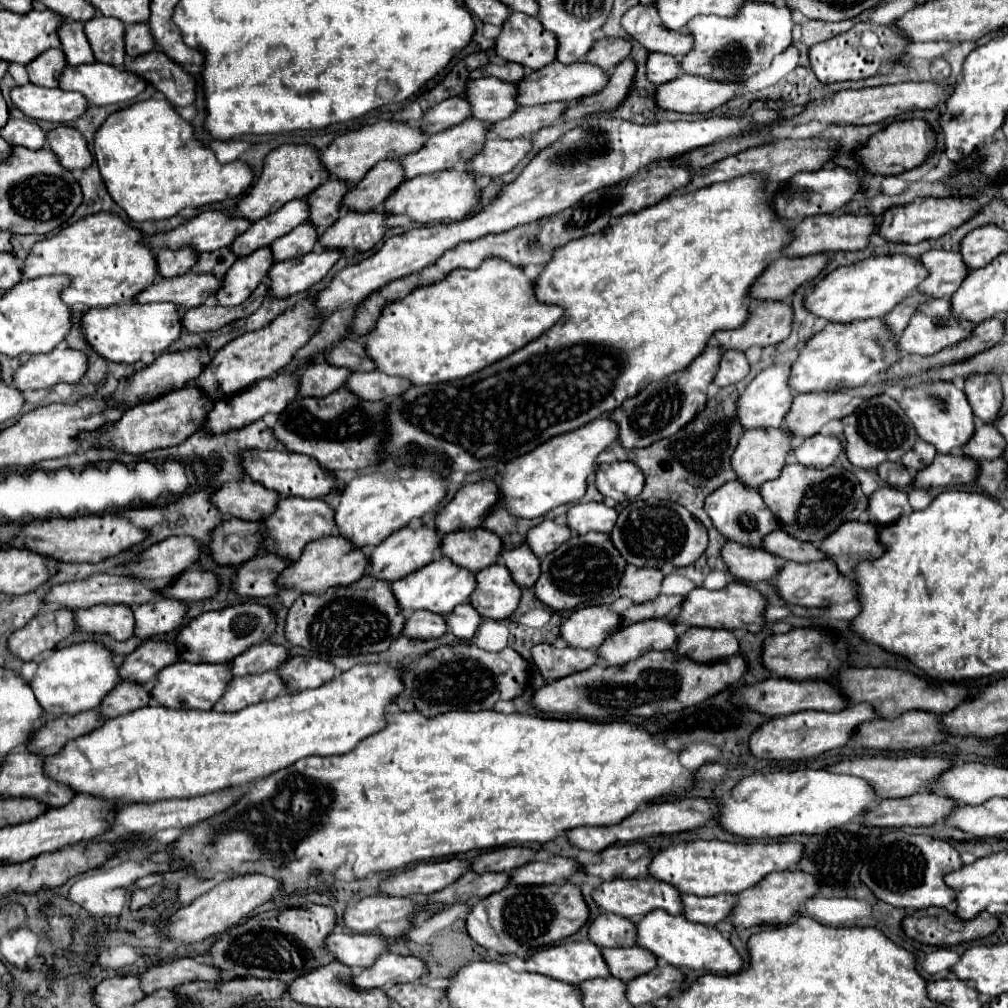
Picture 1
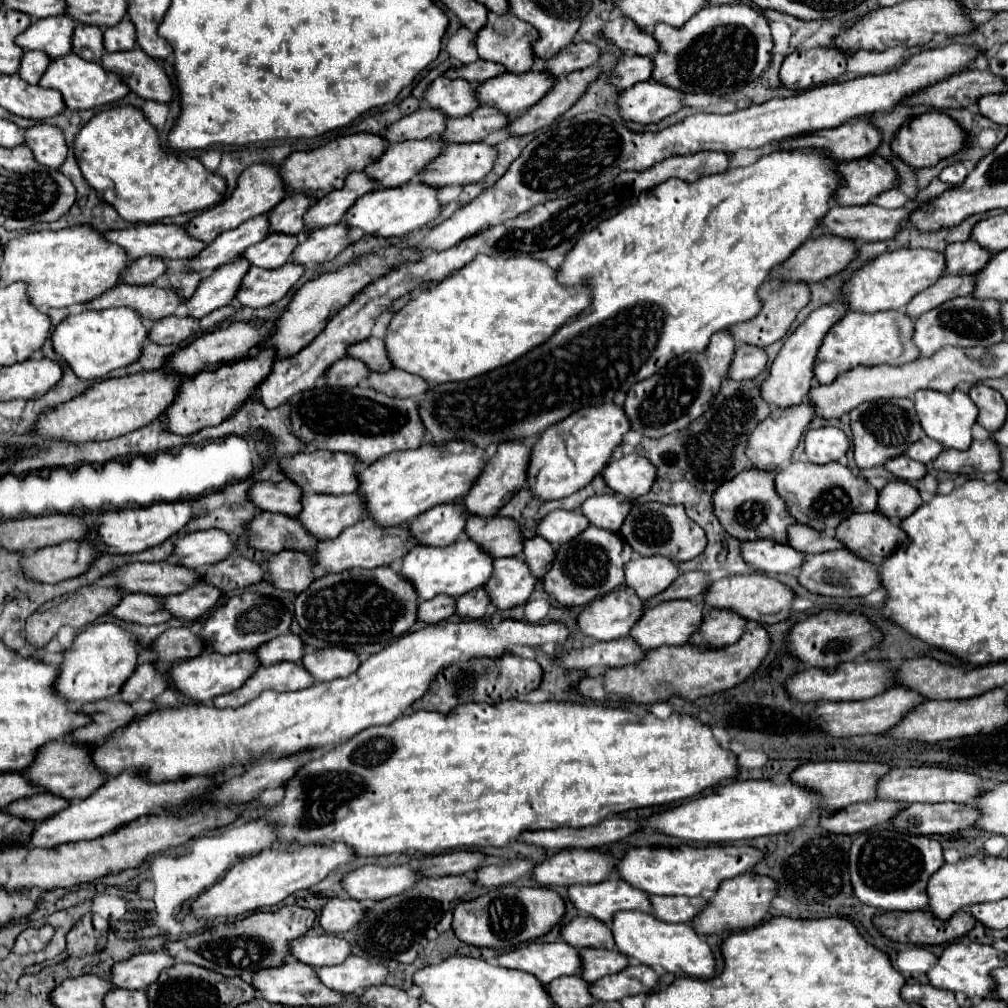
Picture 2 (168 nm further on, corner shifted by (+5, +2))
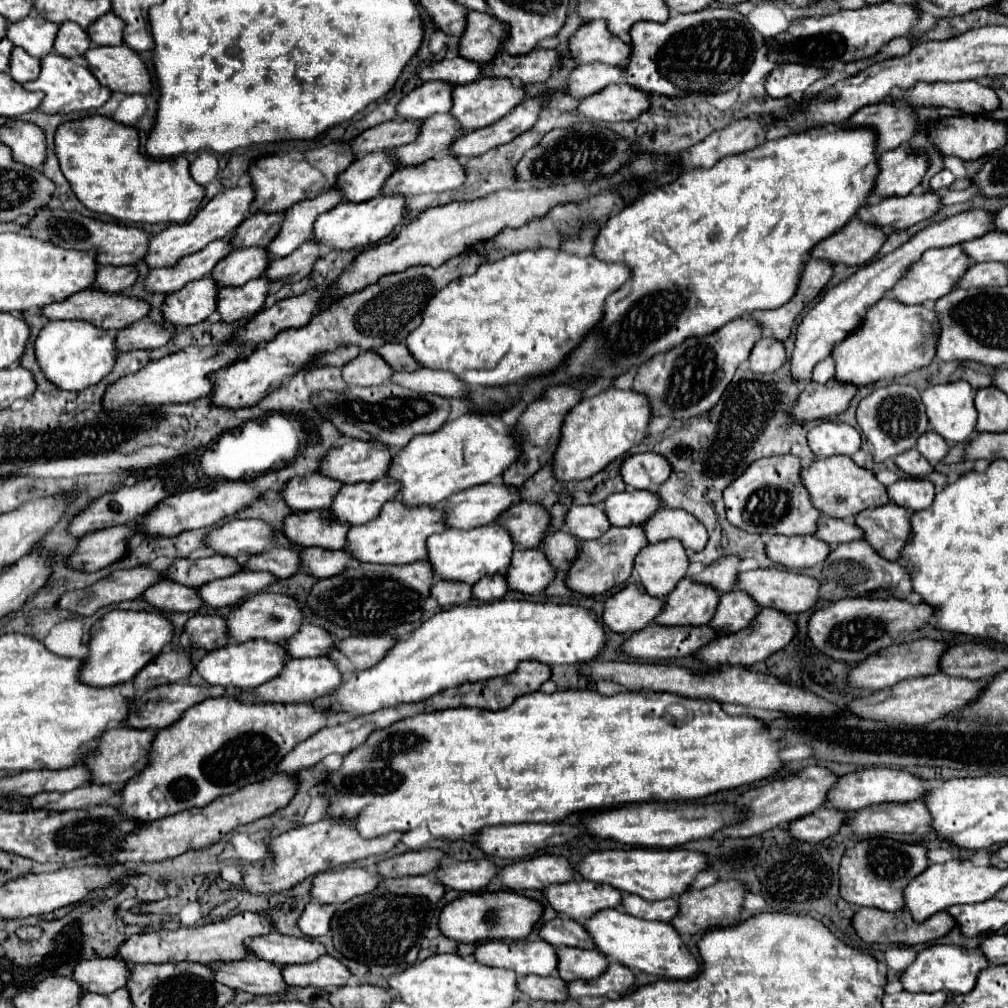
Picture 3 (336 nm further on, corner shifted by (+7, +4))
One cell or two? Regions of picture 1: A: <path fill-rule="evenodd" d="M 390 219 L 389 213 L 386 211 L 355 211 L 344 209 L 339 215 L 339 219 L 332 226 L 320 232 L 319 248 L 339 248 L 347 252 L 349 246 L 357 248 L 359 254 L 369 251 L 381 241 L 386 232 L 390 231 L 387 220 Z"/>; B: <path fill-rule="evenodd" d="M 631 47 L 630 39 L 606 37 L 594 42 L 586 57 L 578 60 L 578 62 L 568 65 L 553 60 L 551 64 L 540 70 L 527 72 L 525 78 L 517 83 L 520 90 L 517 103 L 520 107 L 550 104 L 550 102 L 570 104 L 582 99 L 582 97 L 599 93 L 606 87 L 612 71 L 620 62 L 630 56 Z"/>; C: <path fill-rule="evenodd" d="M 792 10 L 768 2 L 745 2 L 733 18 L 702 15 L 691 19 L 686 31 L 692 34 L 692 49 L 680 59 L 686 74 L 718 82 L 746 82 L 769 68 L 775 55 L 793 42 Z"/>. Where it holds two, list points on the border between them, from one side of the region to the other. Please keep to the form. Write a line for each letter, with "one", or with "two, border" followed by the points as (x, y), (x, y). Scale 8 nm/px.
A: one
B: two, border (585, 59), (599, 65), (609, 75)
C: one

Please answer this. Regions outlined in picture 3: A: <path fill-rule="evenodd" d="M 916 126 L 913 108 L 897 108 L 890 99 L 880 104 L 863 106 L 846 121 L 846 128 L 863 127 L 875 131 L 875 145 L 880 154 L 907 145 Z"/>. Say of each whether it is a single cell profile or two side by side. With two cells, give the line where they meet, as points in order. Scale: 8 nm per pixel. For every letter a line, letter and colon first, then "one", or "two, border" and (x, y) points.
A: one

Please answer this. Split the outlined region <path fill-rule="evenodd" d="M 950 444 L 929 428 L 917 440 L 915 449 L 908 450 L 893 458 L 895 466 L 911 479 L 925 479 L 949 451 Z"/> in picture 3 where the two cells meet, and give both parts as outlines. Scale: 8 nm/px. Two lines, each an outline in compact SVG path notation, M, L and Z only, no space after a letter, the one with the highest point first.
M929 428L917 440L915 450L918 450L928 462L931 462L931 465L938 467L940 461L949 451L949 447L950 444L944 438L941 438L939 434L936 434L936 432L933 432L933 429Z
M911 449L908 450L896 458L893 458L895 466L902 472L905 473L907 477L911 479L925 479L929 476L936 466L931 465L918 450Z

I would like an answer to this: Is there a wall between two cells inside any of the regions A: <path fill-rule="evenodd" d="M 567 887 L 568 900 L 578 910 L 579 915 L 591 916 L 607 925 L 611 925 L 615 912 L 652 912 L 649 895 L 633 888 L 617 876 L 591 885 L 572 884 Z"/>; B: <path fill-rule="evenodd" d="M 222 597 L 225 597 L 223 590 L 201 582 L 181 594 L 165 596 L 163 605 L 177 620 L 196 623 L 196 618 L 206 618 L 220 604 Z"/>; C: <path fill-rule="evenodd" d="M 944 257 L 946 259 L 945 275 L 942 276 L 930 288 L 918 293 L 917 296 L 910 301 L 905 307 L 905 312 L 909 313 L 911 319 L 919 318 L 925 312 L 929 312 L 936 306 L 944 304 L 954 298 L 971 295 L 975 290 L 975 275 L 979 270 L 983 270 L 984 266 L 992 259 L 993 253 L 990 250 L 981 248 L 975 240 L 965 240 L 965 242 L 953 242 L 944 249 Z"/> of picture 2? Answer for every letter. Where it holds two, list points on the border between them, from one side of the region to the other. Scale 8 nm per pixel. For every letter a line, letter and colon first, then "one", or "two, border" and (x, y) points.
A: one
B: one
C: two, border (975, 274), (960, 275), (945, 275)

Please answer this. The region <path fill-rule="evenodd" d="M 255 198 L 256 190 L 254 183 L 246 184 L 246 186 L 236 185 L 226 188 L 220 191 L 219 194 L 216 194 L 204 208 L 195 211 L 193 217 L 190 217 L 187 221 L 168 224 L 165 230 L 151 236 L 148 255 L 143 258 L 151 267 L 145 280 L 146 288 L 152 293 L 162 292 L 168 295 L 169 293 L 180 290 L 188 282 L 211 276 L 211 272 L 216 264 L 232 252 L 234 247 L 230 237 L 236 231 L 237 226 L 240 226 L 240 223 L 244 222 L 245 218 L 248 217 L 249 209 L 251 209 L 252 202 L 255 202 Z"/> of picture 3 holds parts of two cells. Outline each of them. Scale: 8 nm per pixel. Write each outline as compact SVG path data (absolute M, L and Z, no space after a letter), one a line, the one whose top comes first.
M254 183L246 184L246 186L236 185L220 191L204 208L195 211L193 217L187 221L168 224L165 230L151 236L148 255L143 260L151 269L169 267L180 258L199 252L216 240L230 238L237 226L240 226L240 223L248 217L249 209L251 209L252 202L255 202L255 198Z
M230 238L216 240L194 254L188 254L169 267L149 270L145 280L146 288L168 295L183 288L188 282L211 276L216 264L233 250Z

